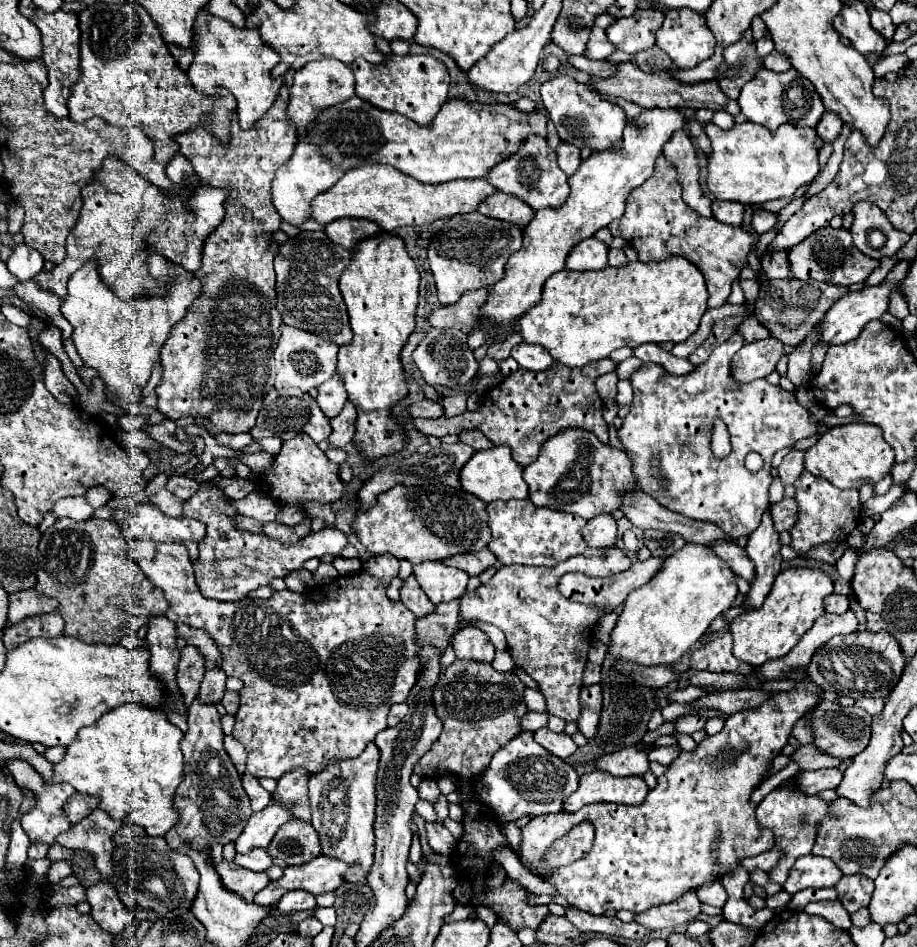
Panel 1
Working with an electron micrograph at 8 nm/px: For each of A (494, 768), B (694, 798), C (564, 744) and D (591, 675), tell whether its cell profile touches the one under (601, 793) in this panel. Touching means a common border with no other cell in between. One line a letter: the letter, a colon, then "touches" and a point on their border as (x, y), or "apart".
A: touches (570, 793)
B: touches (608, 802)
C: apart
D: apart

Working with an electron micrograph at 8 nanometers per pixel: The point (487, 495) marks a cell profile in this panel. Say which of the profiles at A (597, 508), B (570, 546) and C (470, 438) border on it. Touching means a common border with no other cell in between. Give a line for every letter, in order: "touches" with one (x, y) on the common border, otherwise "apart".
A: touches (526, 482)
B: touches (508, 499)
C: touches (484, 449)

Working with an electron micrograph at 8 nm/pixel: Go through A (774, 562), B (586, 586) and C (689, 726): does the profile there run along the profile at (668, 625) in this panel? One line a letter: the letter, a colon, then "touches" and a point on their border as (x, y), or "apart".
A: touches (717, 616)
B: touches (645, 583)
C: apart

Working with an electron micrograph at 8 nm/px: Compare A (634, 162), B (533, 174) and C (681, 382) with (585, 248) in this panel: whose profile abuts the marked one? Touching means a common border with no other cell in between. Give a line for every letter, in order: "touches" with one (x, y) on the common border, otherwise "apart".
A: touches (573, 247)
B: apart
C: apart

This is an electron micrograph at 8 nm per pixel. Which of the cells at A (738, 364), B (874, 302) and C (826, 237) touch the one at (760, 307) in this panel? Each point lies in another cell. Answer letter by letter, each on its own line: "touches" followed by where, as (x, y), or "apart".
A: touches (779, 340)
B: touches (830, 307)
C: touches (819, 282)

